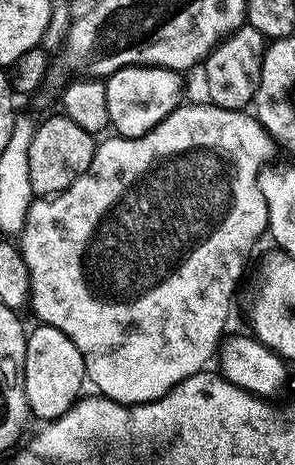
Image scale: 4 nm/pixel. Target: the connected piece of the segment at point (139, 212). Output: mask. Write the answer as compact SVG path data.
M208 101L202 103L193 103L176 107L170 115L163 121L159 121L159 125L155 125L155 129L151 129L147 133L143 133L143 137L138 139L122 139L120 137L112 137L113 139L102 138L97 143L97 151L93 154L91 165L84 171L82 175L66 191L61 191L57 195L48 197L34 198L33 204L29 206L29 212L25 217L25 228L19 232L19 246L21 255L25 259L25 264L29 270L29 302L28 306L33 307L33 311L38 315L40 322L47 327L59 329L59 333L63 333L67 337L71 337L71 341L75 345L75 349L79 349L79 353L83 357L83 365L85 366L85 377L90 384L94 383L96 390L104 395L106 399L114 399L117 403L132 405L135 403L150 403L156 399L162 399L169 390L175 385L179 385L187 377L191 377L195 373L206 370L210 366L211 360L217 352L217 348L226 334L225 322L229 319L229 306L233 303L233 294L237 291L237 282L241 279L241 274L245 271L245 254L252 249L257 243L257 238L262 234L266 234L269 225L269 214L267 213L267 201L261 192L261 173L266 170L269 158L273 155L273 147L275 148L275 140L256 114L250 113L248 110L232 111L231 109L219 109Z

